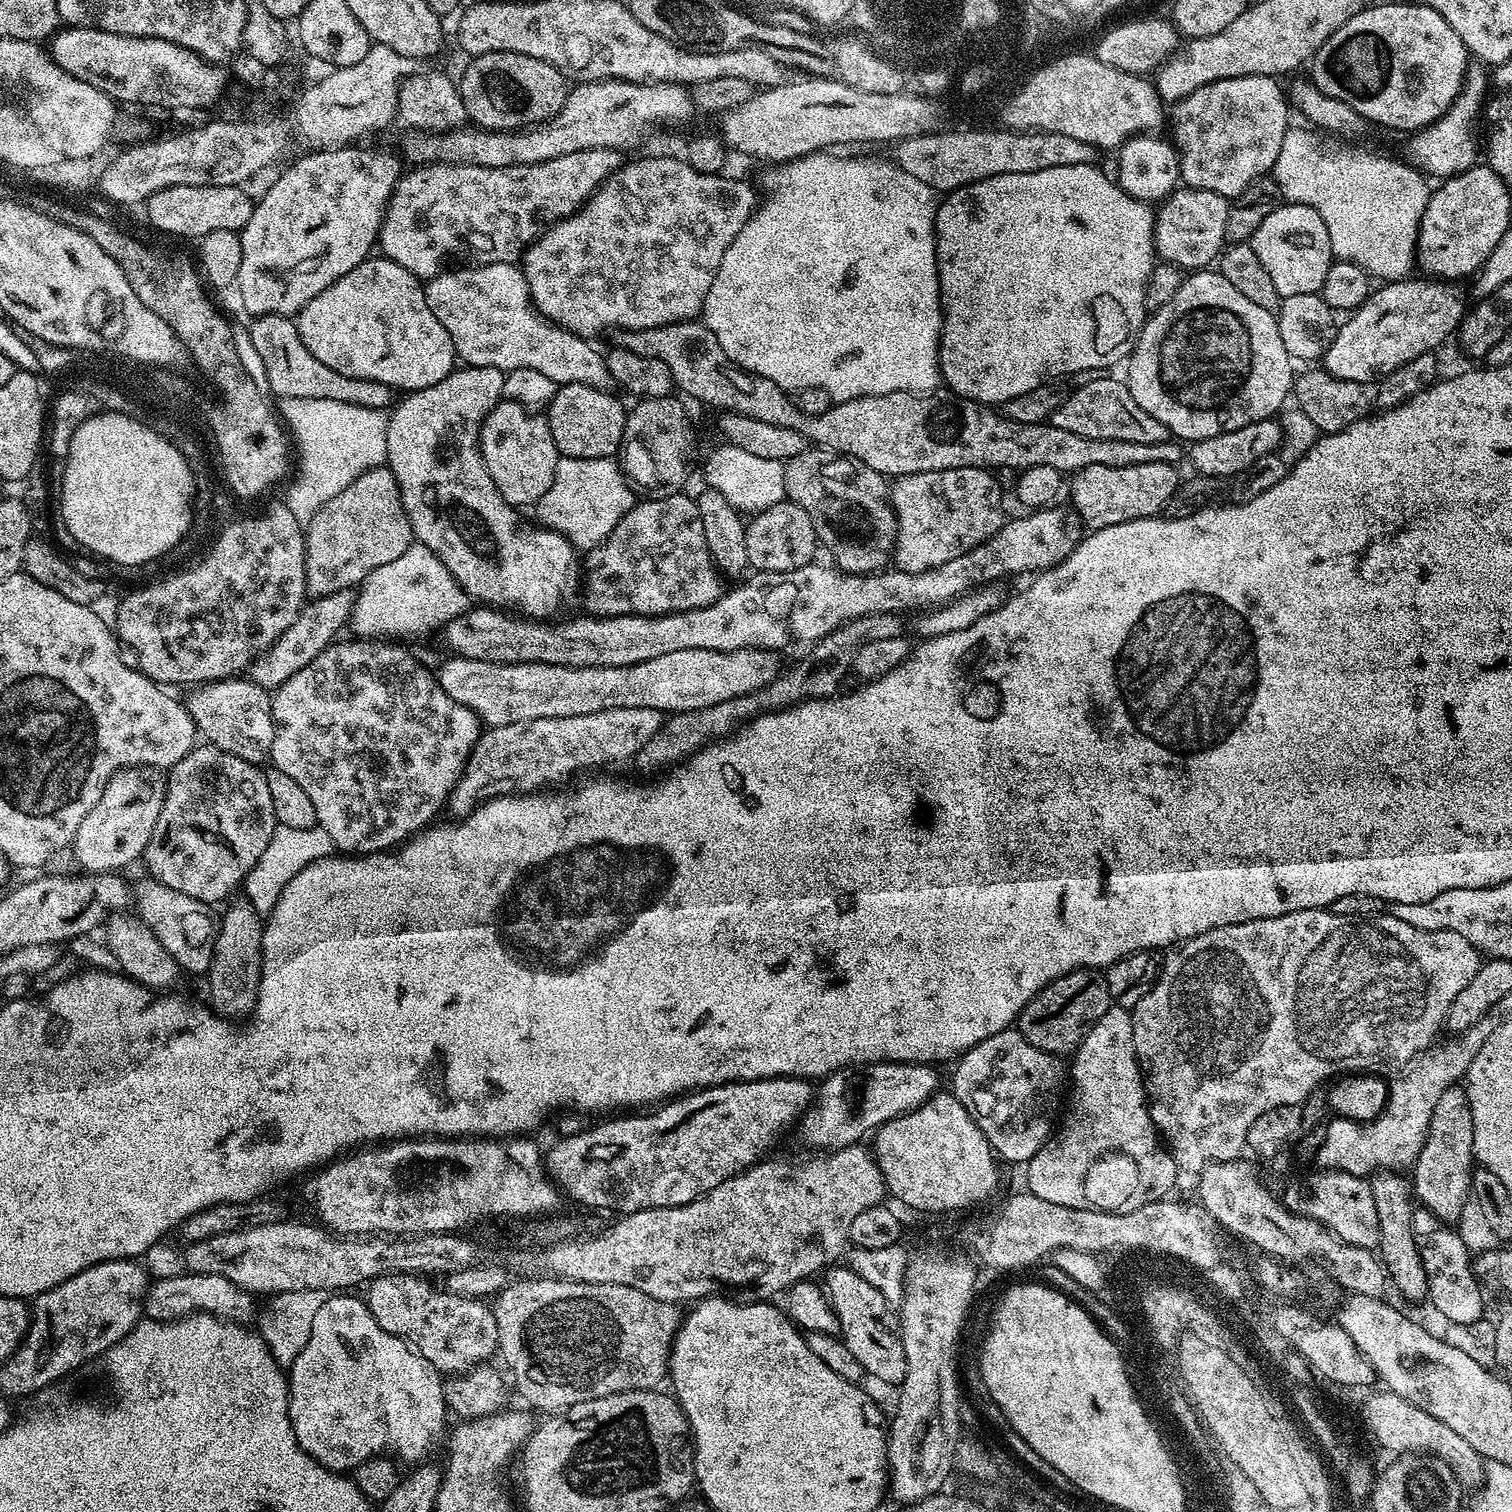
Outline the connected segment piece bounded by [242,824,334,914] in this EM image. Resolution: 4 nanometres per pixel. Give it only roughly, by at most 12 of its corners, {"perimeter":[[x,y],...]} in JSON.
{"perimeter":[[277,824],[242,892],[270,914],[310,862],[333,855],[318,826]]}

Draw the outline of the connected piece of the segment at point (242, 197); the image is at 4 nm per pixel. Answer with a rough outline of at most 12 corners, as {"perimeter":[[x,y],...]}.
{"perimeter":[[240,186],[163,188],[148,220],[192,242],[239,232],[253,197]]}

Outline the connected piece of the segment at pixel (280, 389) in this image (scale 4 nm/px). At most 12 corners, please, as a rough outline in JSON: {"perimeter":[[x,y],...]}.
{"perimeter":[[291,316],[248,336],[276,398],[326,398],[384,412],[389,384],[346,378],[302,342]]}

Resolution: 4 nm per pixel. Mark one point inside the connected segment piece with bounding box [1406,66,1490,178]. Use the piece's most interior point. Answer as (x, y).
(1448, 146)

